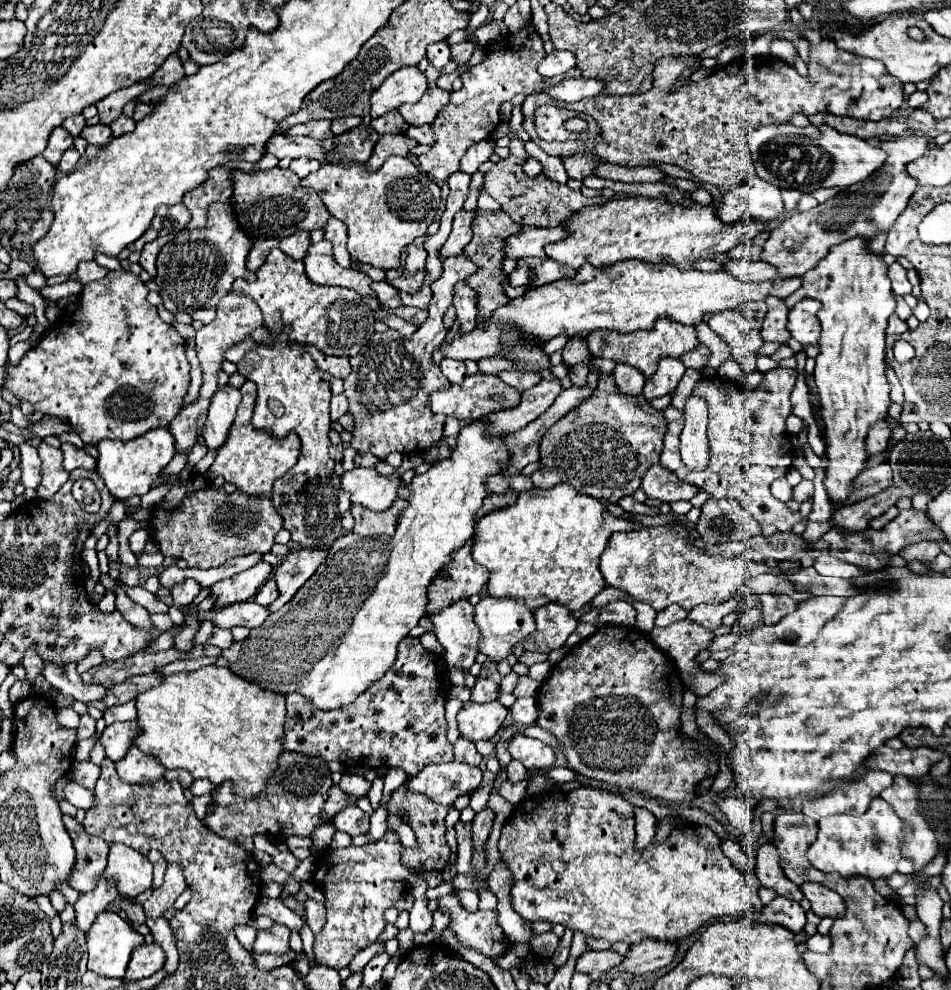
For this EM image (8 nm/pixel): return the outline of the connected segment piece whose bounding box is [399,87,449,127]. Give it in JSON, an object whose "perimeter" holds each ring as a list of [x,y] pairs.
{"perimeter":[[[437,87],[433,89],[427,89],[425,95],[421,97],[421,101],[413,103],[413,105],[401,105],[401,115],[405,117],[405,121],[409,125],[427,125],[427,123],[433,123],[437,113],[449,103],[449,93],[447,91],[441,91]]]}

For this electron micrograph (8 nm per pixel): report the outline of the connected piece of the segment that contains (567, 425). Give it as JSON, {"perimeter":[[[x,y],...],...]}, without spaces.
{"perimeter":[[[601,375],[595,393],[557,421],[539,443],[541,467],[531,473],[535,487],[549,489],[561,483],[603,503],[617,503],[641,487],[647,469],[659,463],[667,421],[643,395],[617,391],[613,375]]]}

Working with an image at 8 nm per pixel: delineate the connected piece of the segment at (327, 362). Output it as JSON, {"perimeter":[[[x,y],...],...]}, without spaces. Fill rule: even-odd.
{"perimeter":[[[305,345],[305,349],[309,351],[309,355],[317,363],[317,367],[323,369],[323,371],[327,371],[327,373],[331,373],[333,377],[345,379],[351,373],[351,365],[349,365],[349,359],[347,357],[329,357],[329,355],[323,355],[313,345]]]}

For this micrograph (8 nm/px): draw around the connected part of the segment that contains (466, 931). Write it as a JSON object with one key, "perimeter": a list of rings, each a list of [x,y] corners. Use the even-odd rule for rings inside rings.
{"perimeter":[[[453,893],[439,899],[439,909],[451,915],[449,929],[459,937],[461,945],[469,949],[497,959],[513,945],[497,923],[497,911],[469,913]]]}

